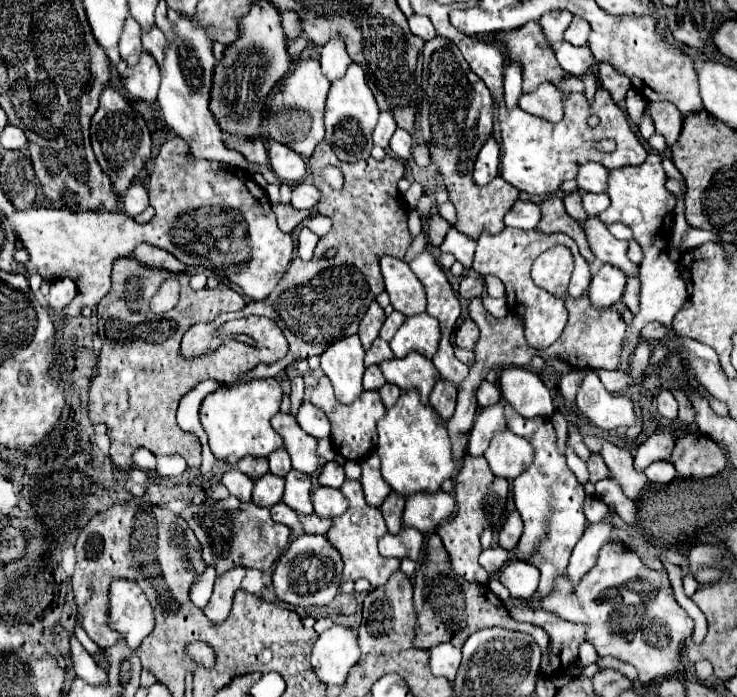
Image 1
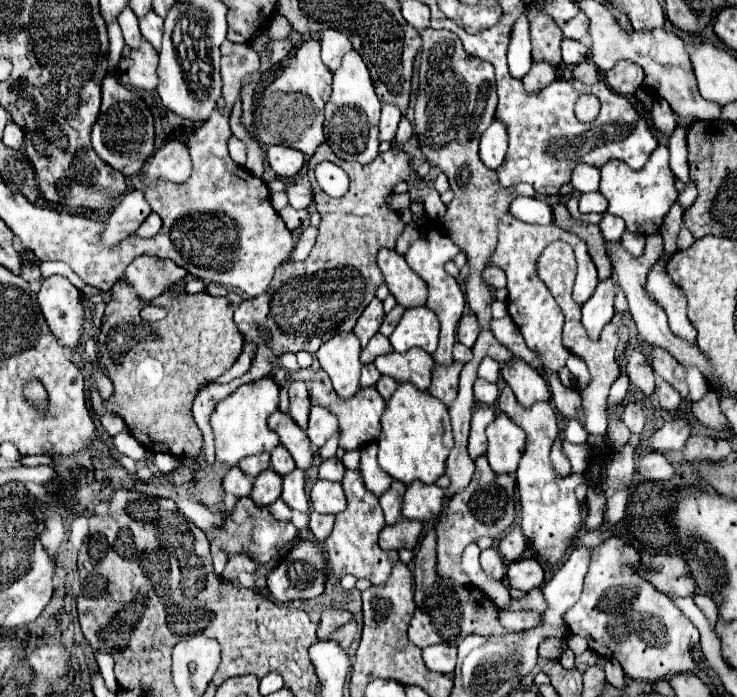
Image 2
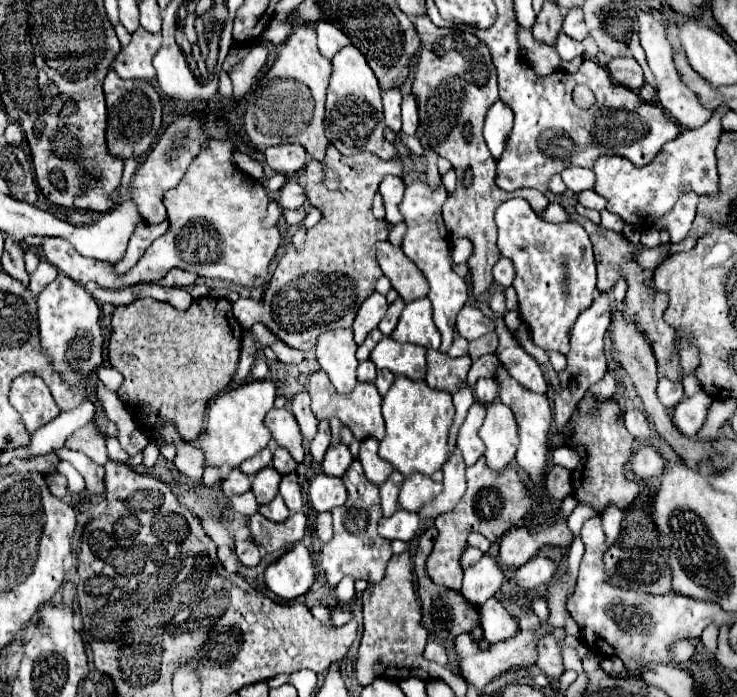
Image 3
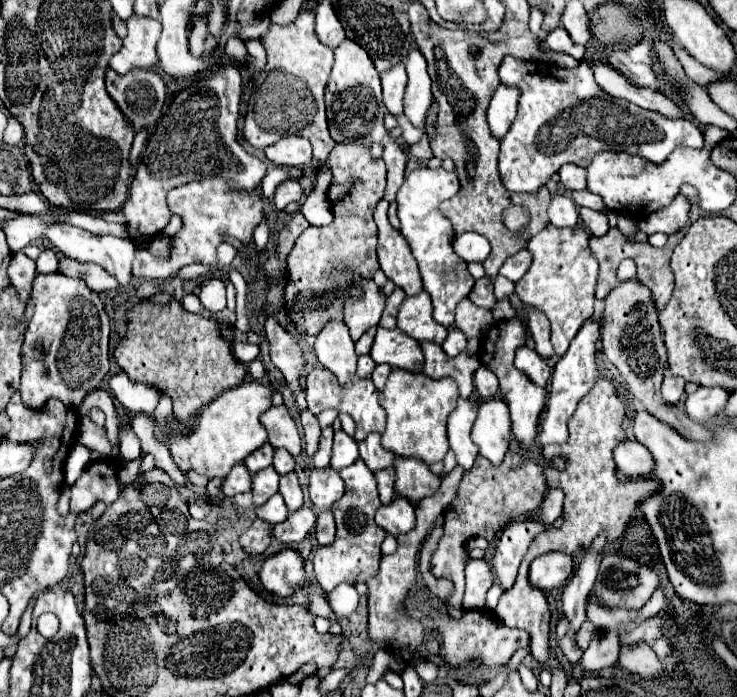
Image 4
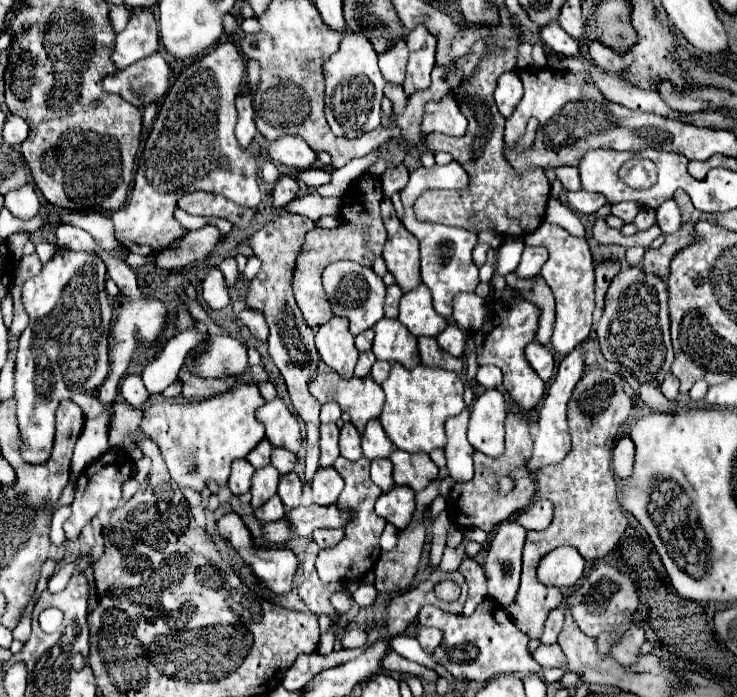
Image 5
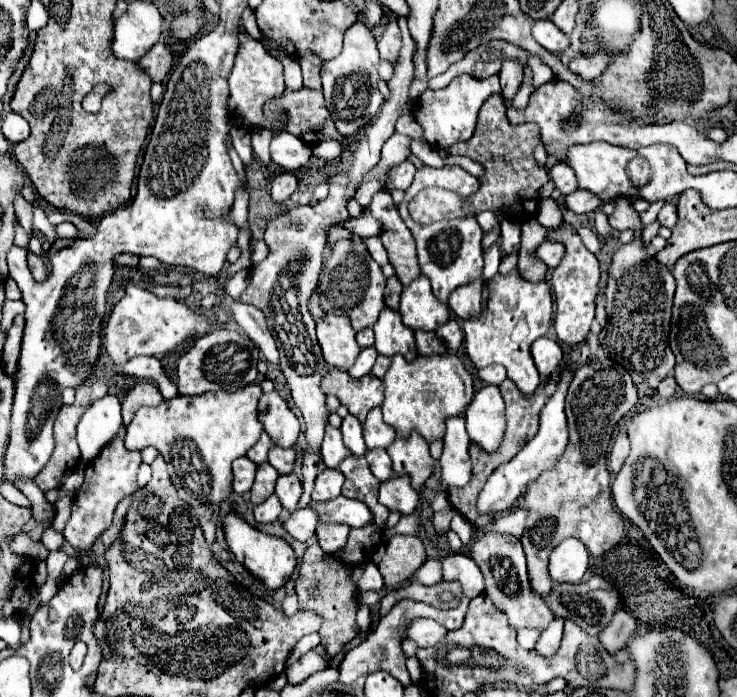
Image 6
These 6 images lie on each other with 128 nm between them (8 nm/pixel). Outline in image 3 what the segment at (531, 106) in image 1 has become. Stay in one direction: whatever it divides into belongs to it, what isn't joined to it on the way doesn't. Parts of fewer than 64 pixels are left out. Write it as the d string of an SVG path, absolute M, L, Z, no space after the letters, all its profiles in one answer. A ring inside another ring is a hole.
M518 26L518 44L520 44L520 48L526 50L526 56L530 58L530 65L536 74L552 74L554 70L560 68L562 60L556 54L554 46L540 44L532 36L532 30Z

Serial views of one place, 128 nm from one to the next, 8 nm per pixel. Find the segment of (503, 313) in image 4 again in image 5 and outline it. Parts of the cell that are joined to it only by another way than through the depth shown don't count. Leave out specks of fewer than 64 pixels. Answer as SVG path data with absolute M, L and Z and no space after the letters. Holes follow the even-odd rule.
M516 272L506 274L506 284L510 288L514 288L522 298L540 306L542 316L540 316L540 326L538 326L538 332L536 332L536 340L542 342L542 344L548 344L550 336L552 336L552 322L554 322L552 290L546 286L546 282L542 278L538 278L538 276L520 278L520 276L516 276Z

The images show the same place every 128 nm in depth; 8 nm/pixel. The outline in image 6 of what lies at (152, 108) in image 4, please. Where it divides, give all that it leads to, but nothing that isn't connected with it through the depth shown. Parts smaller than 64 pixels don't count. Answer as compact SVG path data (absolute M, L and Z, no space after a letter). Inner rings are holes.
M162 42L154 44L154 46L138 60L140 68L146 70L146 72L152 76L154 82L162 82L162 80L166 78L166 74L168 74L170 68L172 68L172 62L174 62L174 54L172 54L170 46L162 44ZM104 86L94 88L94 90L82 100L82 106L84 106L88 112L98 112L98 110L100 110L100 100L102 100L102 96L104 96L106 92L108 92L108 90L106 90Z

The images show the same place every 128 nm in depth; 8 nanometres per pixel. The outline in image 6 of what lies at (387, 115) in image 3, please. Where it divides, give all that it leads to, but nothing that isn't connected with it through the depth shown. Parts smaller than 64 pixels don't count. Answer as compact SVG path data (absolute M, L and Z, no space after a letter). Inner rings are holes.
M390 16L384 24L382 36L378 38L378 50L380 50L380 58L388 60L388 62L396 62L398 60L398 50L402 48L400 42L400 28L398 28L398 20L394 16Z

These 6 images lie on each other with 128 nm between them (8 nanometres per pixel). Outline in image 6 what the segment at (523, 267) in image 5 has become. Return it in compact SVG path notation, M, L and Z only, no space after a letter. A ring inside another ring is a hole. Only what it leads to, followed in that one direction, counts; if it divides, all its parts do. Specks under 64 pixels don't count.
M542 242L538 248L536 248L536 256L546 262L546 266L550 268L556 268L560 264L560 260L564 258L564 244L558 244L558 242Z

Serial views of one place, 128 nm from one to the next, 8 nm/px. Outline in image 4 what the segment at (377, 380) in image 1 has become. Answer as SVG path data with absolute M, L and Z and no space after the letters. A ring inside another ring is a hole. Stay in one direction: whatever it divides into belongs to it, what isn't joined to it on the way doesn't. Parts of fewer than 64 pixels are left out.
M370 354L360 356L360 358L358 358L358 376L360 376L360 378L370 378L374 366L376 366L376 364L370 360Z

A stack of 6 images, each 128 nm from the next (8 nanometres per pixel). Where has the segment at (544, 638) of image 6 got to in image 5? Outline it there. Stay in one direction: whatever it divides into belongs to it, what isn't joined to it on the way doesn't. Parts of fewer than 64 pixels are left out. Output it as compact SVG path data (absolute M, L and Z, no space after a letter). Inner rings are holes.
M556 642L556 644L540 644L534 652L532 652L532 658L540 664L540 666L544 666L544 668L562 668L564 664L566 664L566 656L562 654L562 648L560 648L560 644Z

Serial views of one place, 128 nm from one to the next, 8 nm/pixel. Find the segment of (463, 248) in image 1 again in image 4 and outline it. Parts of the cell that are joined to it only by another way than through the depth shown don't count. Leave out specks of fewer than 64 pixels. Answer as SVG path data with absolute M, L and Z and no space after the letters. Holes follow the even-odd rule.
M416 168L412 170L400 192L398 192L398 218L402 222L400 232L406 236L414 258L420 266L420 276L424 282L424 290L432 296L434 304L434 320L442 326L454 324L454 308L456 304L466 298L474 286L474 278L468 272L466 260L460 260L460 256L454 252L454 238L456 232L452 224L438 212L438 204L446 198L452 198L460 190L460 182L456 176L456 170L446 172L444 168Z

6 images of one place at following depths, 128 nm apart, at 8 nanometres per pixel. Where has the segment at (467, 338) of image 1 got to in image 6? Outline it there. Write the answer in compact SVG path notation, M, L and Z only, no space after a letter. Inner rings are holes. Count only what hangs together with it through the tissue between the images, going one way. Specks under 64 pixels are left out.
M480 278L480 280L474 280L472 284L456 288L448 298L450 310L454 310L460 318L478 316L482 308L482 284L484 280Z

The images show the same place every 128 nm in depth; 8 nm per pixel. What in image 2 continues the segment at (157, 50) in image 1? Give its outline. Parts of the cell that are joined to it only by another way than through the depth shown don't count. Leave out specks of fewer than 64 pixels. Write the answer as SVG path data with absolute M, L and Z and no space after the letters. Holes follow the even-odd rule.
M150 10L144 18L140 18L142 36L144 36L156 50L160 50L160 42L162 42L162 24L164 24L164 20L162 20L154 10Z

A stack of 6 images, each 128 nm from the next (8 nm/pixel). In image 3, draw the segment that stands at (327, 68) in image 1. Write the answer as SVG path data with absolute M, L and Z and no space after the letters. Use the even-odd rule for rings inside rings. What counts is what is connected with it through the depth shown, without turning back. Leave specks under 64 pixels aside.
M320 20L320 24L316 24L316 30L318 30L318 48L322 56L326 56L328 60L332 60L340 48L350 44L348 36L326 20Z

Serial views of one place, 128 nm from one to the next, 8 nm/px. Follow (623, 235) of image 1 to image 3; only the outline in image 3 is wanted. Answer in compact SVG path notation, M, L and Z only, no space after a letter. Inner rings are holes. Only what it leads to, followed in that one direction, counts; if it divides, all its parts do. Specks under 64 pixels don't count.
M602 210L602 226L608 228L608 230L614 230L614 232L622 232L622 226L624 226L624 220L620 220L620 216L608 212L608 210Z

